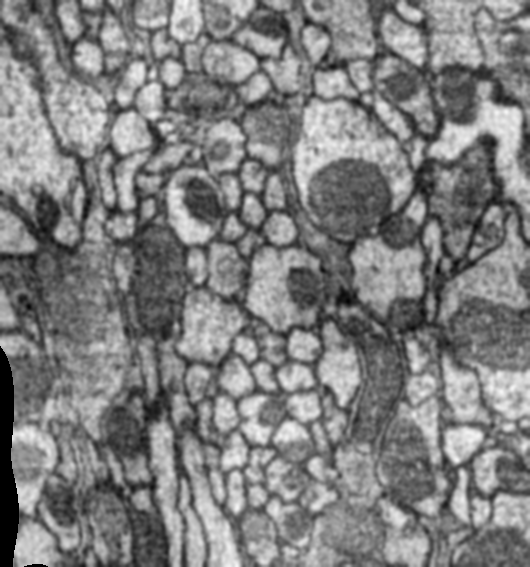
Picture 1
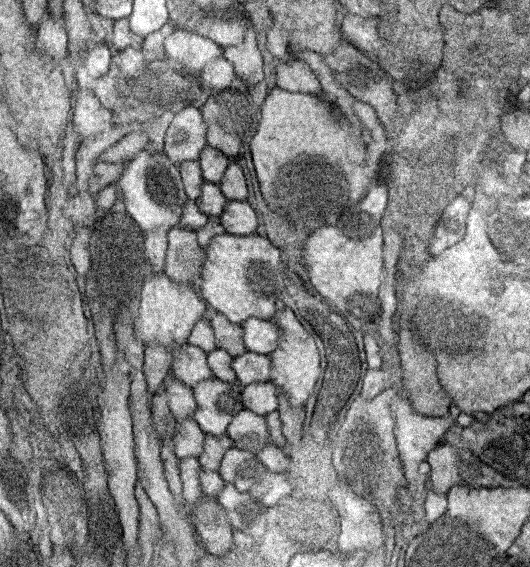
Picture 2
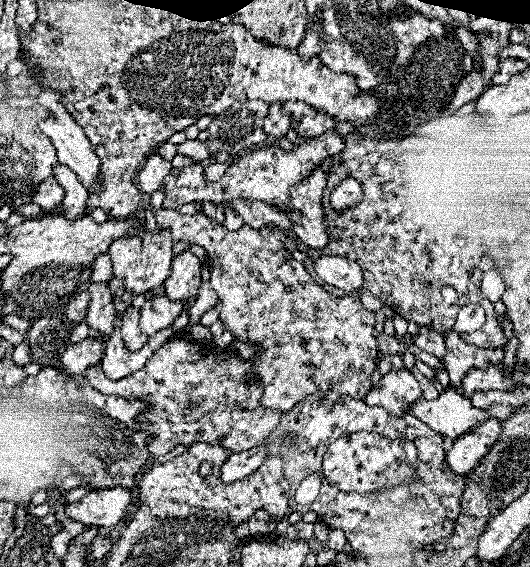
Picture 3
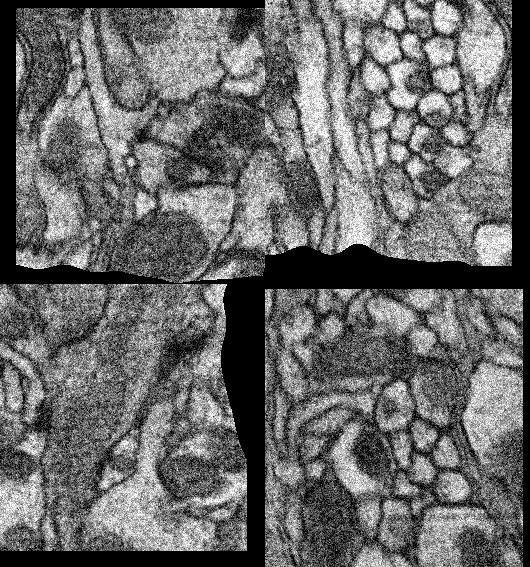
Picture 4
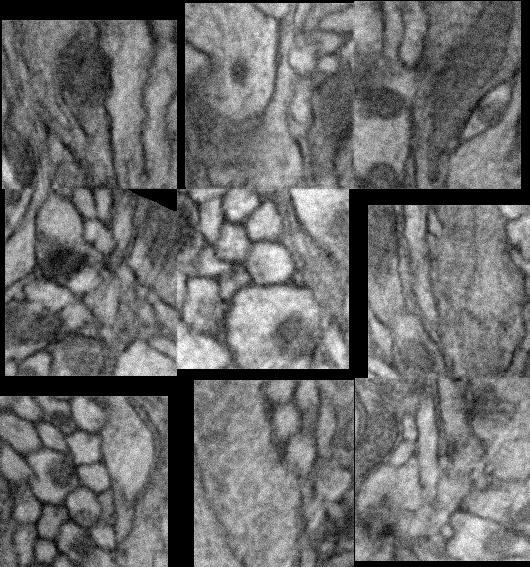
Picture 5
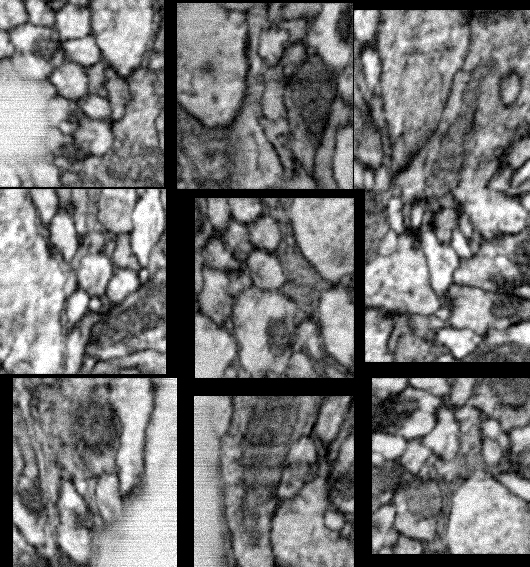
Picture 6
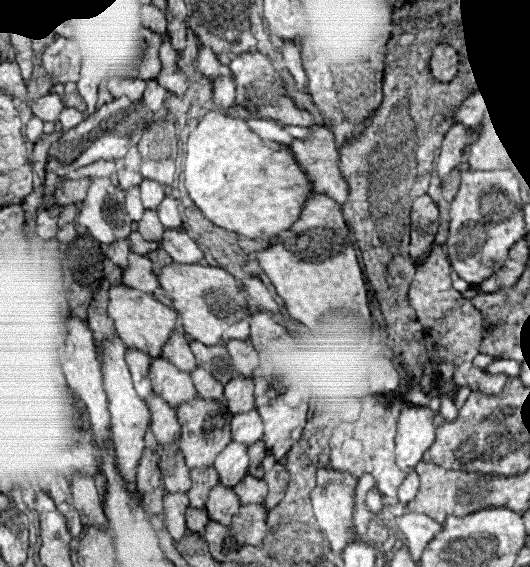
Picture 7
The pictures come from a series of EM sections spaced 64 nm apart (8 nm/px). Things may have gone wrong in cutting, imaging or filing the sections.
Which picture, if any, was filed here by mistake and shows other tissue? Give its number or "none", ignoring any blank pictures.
3

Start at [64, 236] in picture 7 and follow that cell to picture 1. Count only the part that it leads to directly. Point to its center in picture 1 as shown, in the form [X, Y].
[148, 208]

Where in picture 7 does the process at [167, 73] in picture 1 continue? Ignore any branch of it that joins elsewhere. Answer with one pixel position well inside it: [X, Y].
[70, 118]

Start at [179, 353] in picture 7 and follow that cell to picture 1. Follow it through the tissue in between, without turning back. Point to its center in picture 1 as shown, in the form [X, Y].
[246, 346]

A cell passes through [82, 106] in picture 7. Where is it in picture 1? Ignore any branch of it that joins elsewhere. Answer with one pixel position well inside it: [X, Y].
[163, 45]

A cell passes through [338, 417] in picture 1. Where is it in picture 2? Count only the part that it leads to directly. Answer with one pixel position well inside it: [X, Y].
[293, 420]

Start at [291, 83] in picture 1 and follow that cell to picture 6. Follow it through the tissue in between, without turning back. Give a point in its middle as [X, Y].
[445, 438]

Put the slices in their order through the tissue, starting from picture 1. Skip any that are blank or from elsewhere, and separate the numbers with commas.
1, 2, 4, 5, 6, 7

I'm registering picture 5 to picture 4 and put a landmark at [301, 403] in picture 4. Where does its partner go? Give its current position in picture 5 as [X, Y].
[328, 559]

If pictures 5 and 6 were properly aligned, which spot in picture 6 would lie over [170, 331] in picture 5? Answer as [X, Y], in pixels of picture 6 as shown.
[507, 460]

